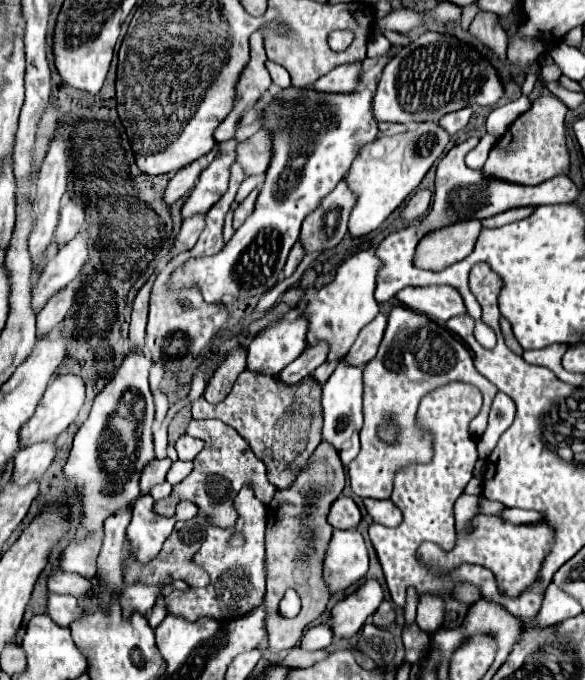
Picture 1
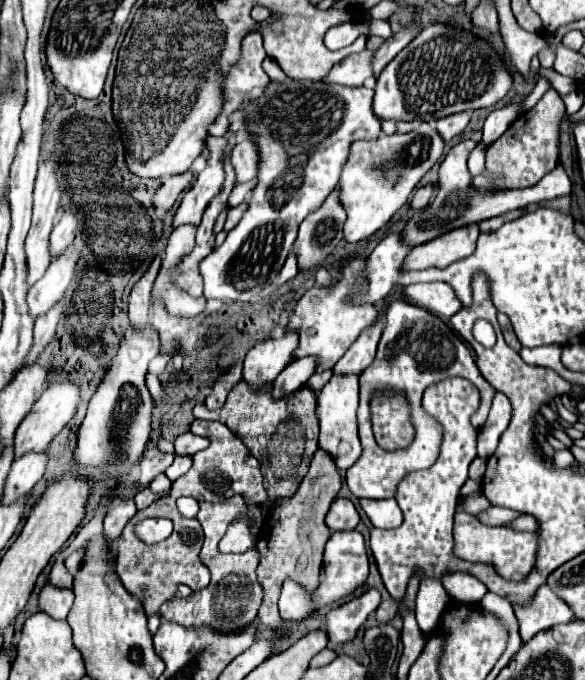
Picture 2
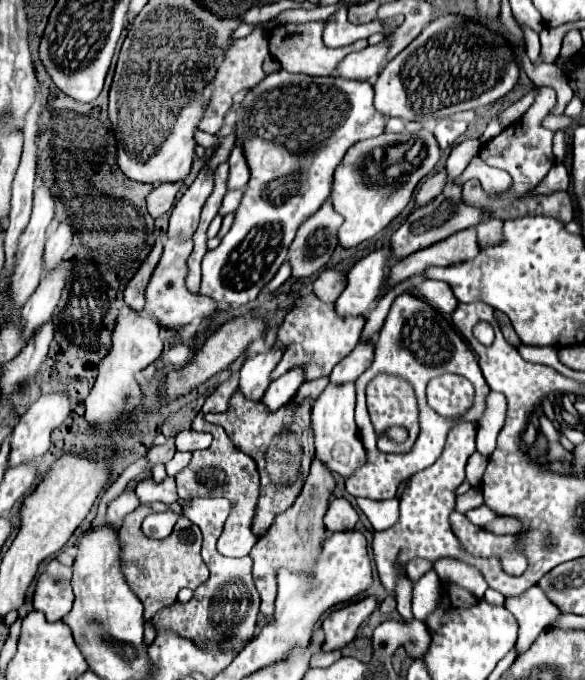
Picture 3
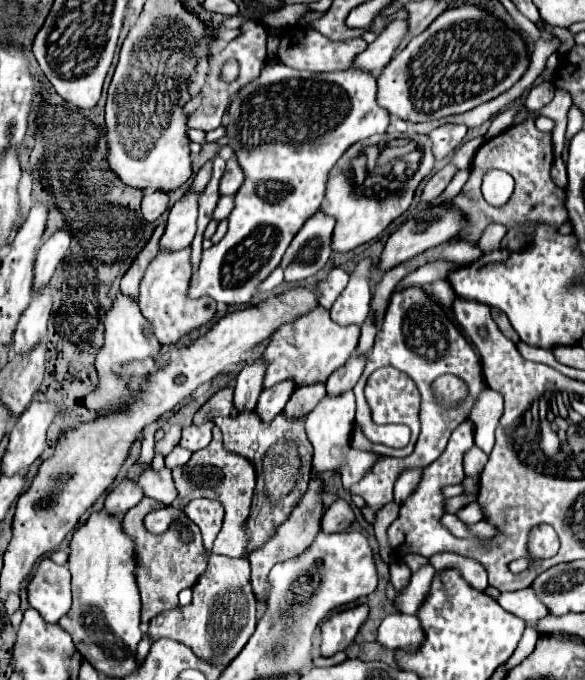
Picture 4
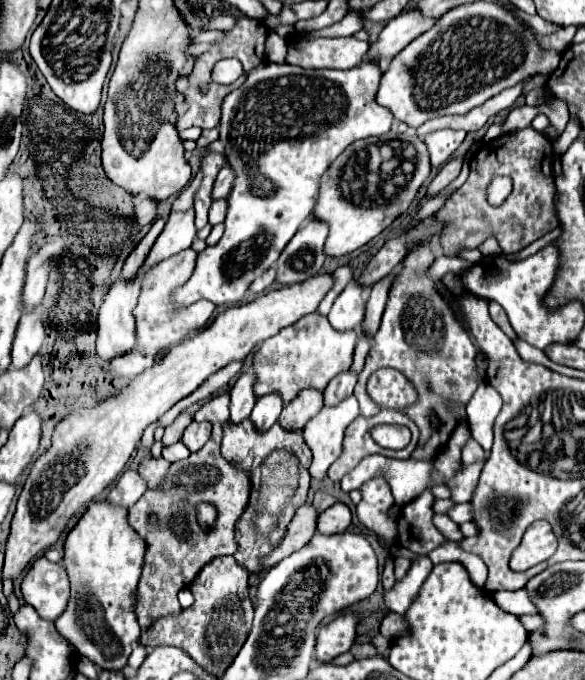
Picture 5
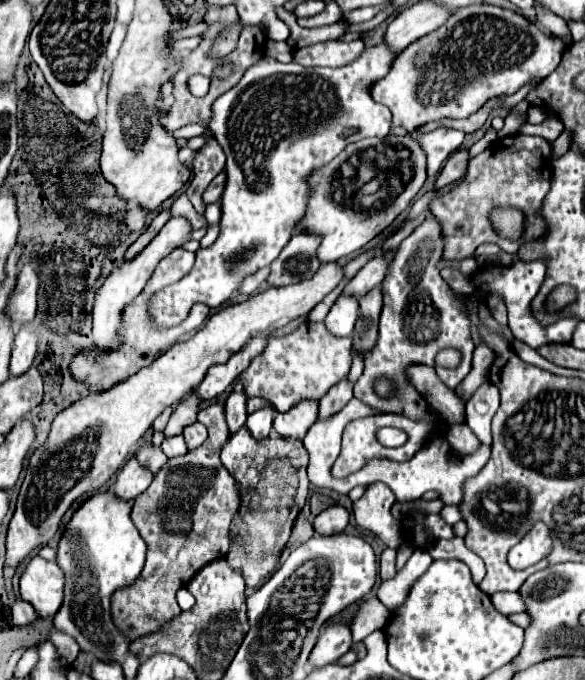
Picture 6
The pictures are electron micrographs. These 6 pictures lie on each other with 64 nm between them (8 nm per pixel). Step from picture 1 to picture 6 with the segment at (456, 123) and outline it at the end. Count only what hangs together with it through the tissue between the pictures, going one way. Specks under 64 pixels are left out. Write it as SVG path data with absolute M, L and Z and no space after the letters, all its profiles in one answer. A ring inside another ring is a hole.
M436 128L426 132L418 144L426 152L426 172L428 176L436 176L446 162L446 158L460 148L464 140L464 132L452 128Z

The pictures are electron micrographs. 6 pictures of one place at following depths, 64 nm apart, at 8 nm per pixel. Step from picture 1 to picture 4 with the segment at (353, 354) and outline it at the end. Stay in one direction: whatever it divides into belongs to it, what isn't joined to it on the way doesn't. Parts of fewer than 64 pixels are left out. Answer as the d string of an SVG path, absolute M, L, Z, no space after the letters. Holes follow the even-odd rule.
M352 356L352 360L348 360L348 364L344 364L344 368L338 368L326 382L326 392L330 396L338 396L344 394L348 390L354 388L354 384L358 382L362 370L364 370L366 358L364 356Z

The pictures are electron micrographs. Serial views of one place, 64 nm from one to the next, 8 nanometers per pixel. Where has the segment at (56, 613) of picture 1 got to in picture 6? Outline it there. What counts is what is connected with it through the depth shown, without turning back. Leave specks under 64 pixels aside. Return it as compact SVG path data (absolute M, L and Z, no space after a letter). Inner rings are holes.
M34 556L20 576L20 598L30 602L38 616L52 618L64 600L64 574L58 564Z

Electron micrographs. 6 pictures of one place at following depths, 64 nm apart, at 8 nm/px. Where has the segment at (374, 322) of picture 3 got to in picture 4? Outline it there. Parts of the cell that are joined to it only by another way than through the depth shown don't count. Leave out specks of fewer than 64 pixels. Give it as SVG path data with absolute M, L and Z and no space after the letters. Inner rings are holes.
M372 316L368 322L362 324L362 334L360 334L360 342L358 342L358 348L356 348L356 354L358 356L366 356L370 352L370 348L374 346L374 336L376 336L376 324L372 322Z

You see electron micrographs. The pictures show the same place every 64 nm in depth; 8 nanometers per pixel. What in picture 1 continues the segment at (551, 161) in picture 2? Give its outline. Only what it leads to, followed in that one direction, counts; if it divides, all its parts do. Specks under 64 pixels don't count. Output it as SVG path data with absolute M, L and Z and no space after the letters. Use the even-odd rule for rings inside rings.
M540 96L532 102L532 108L524 112L502 138L490 150L490 156L484 164L484 176L512 184L538 184L552 176L568 172L568 150L566 150L566 132L564 116L568 108L556 96Z

